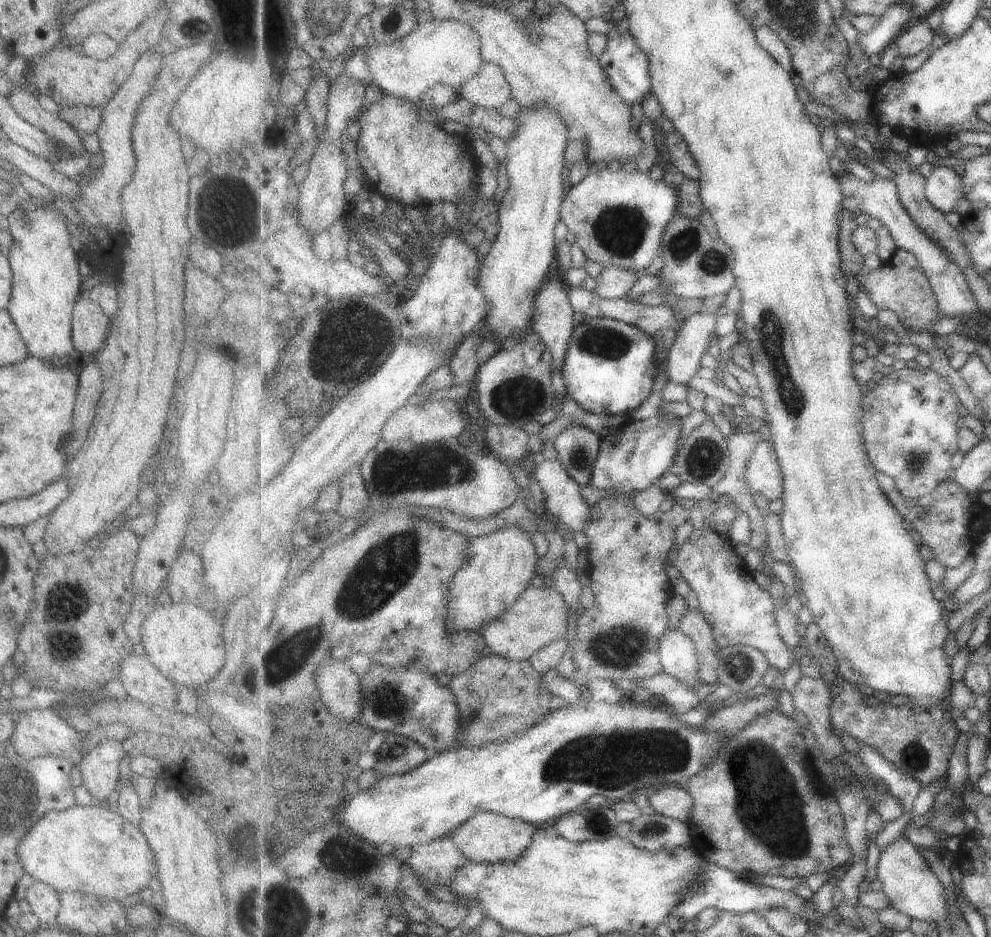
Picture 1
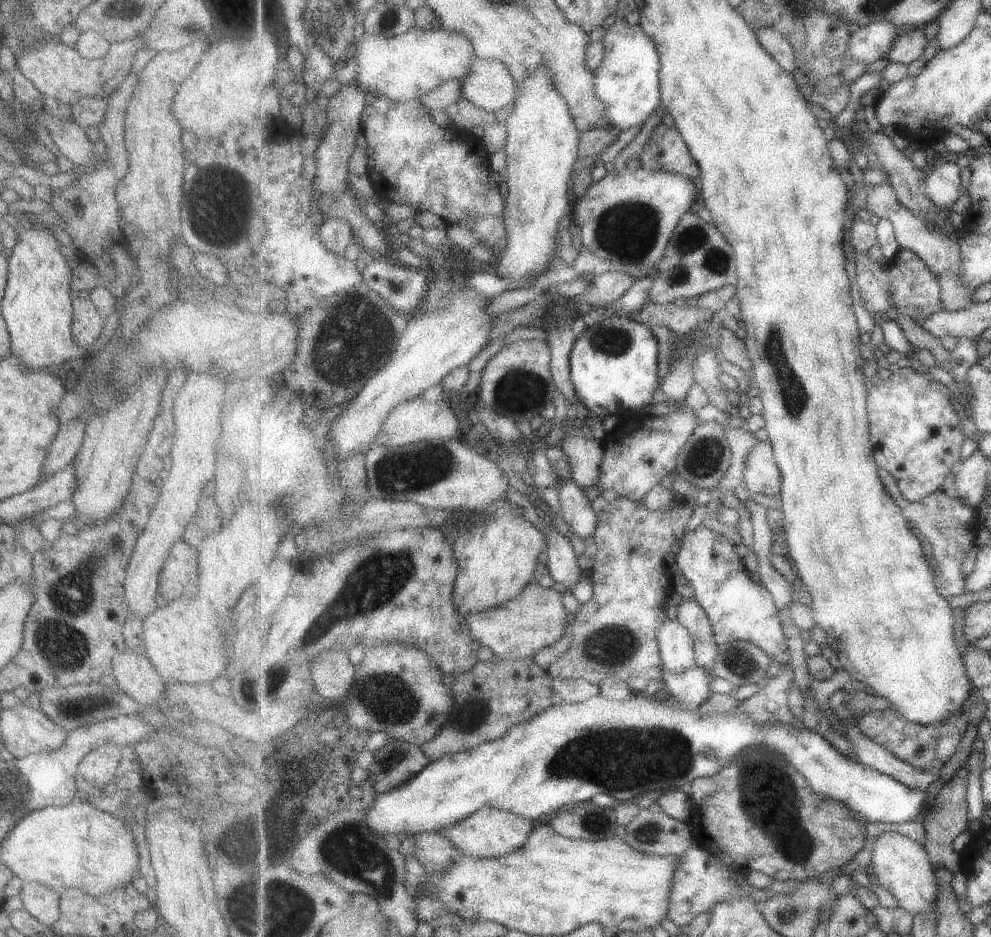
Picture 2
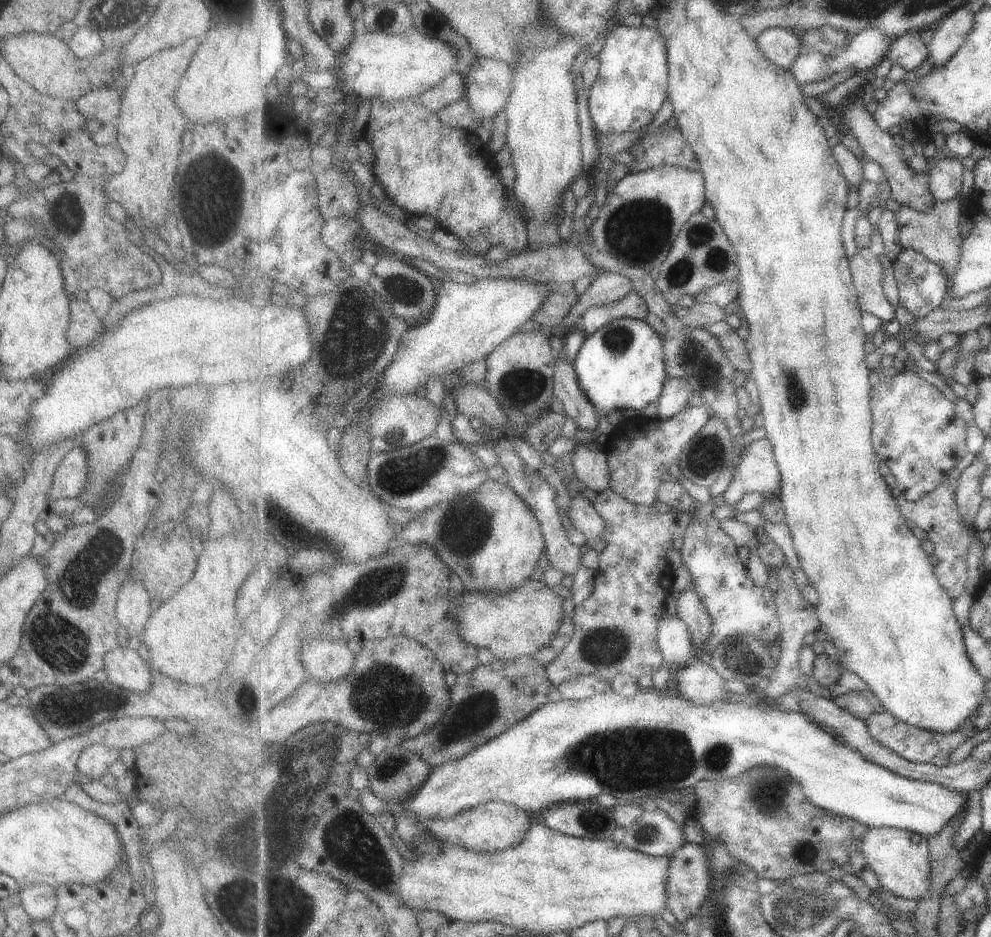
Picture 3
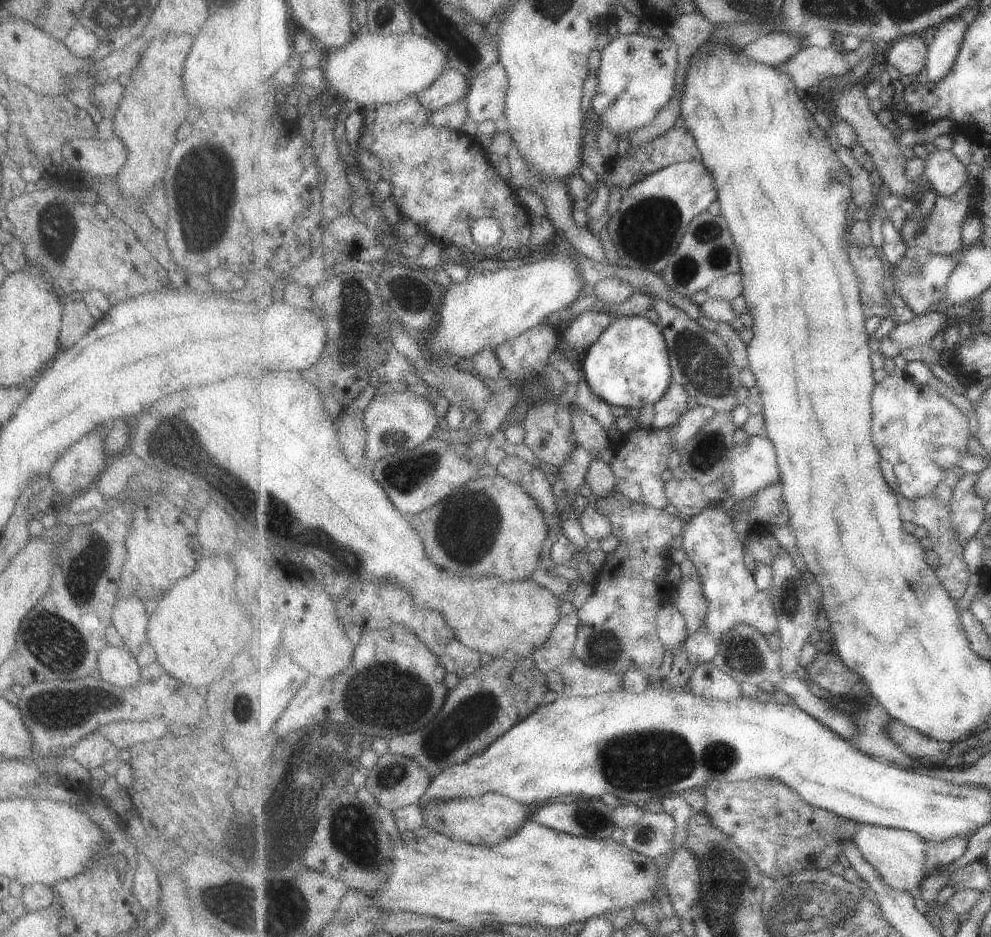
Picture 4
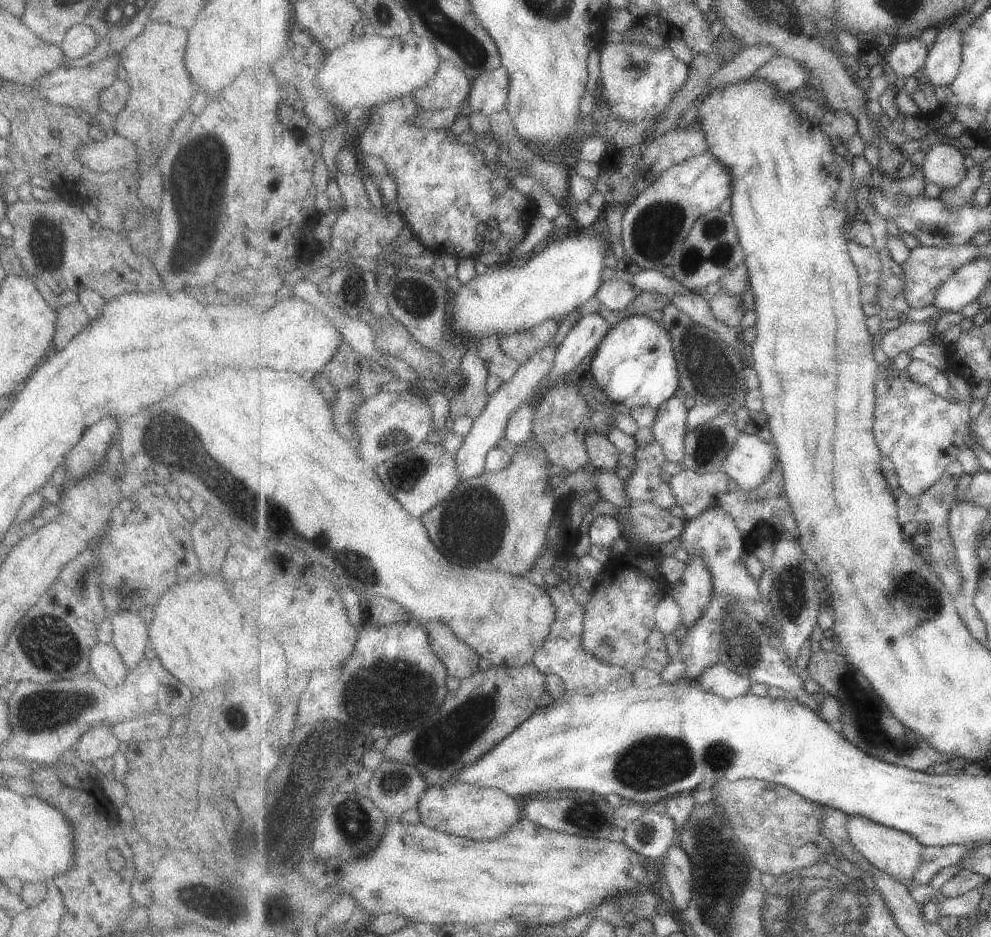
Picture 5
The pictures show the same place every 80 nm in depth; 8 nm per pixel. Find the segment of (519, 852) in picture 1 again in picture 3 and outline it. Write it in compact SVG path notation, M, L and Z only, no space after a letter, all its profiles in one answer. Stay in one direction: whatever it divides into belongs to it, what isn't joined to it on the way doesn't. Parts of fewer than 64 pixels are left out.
M493 801L464 811L447 821L431 819L425 827L433 831L437 839L462 846L478 853L496 853L516 847L524 840L535 817L518 806Z

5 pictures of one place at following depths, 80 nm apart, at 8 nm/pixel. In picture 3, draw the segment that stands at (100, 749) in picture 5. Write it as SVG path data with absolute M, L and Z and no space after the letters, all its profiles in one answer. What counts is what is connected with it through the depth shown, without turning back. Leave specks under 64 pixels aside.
M93 743L86 746L78 756L76 769L91 781L99 781L108 768L119 758L118 749Z

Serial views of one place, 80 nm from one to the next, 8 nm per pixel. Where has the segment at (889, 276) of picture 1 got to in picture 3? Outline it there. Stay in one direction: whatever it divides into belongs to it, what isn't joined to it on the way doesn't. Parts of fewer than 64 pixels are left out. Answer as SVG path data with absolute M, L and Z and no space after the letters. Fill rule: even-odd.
M903 249L894 262L893 274L899 288L899 304L909 309L918 319L943 308L949 297L949 282L943 267L915 249ZM861 250L853 258L853 280L857 282L857 294L861 294L861 308L878 316L885 323L891 322L896 318L896 308L885 296L885 268L875 254L865 256L865 252L871 250Z

